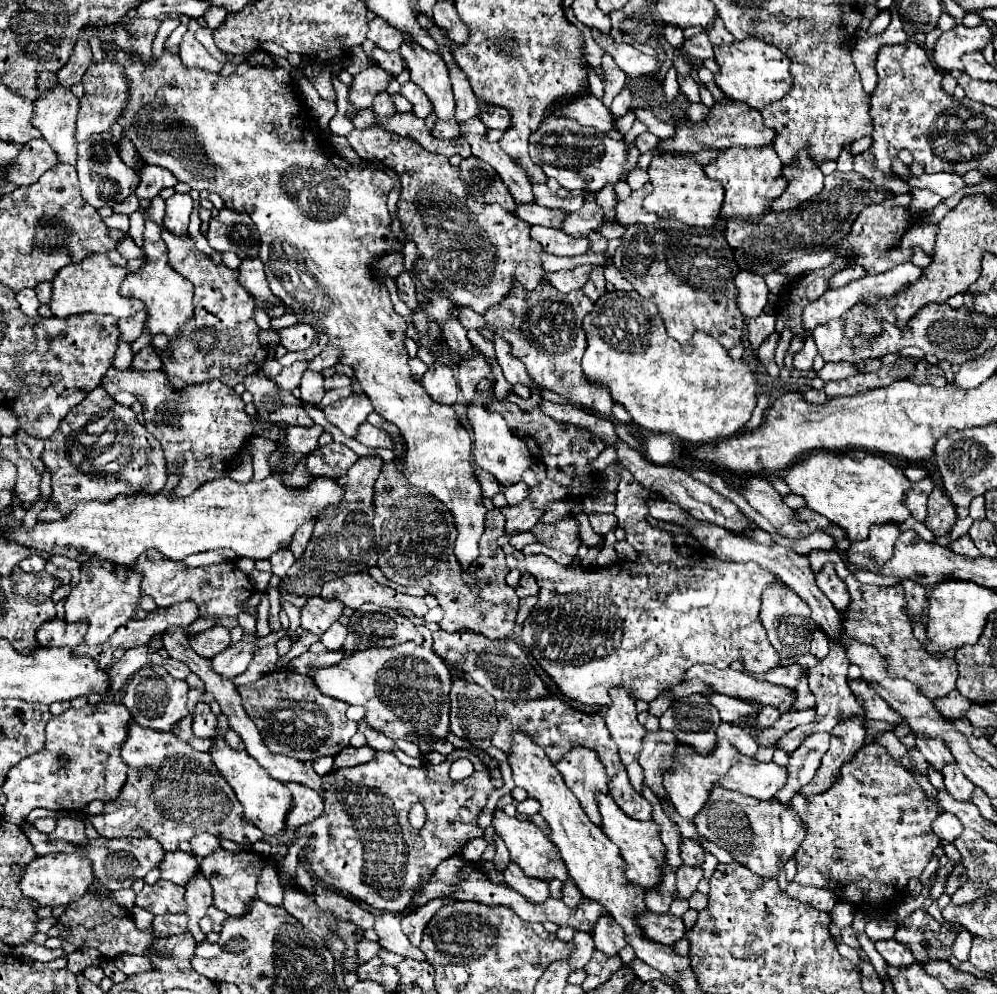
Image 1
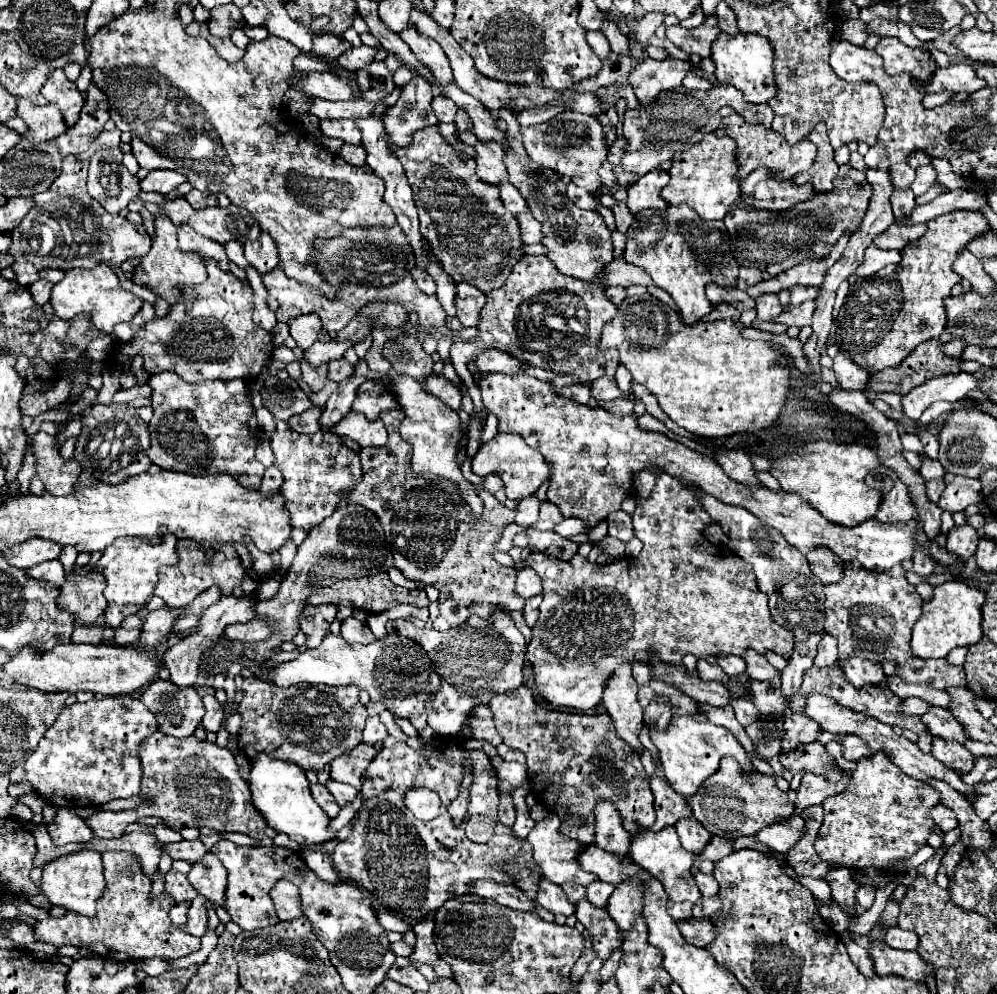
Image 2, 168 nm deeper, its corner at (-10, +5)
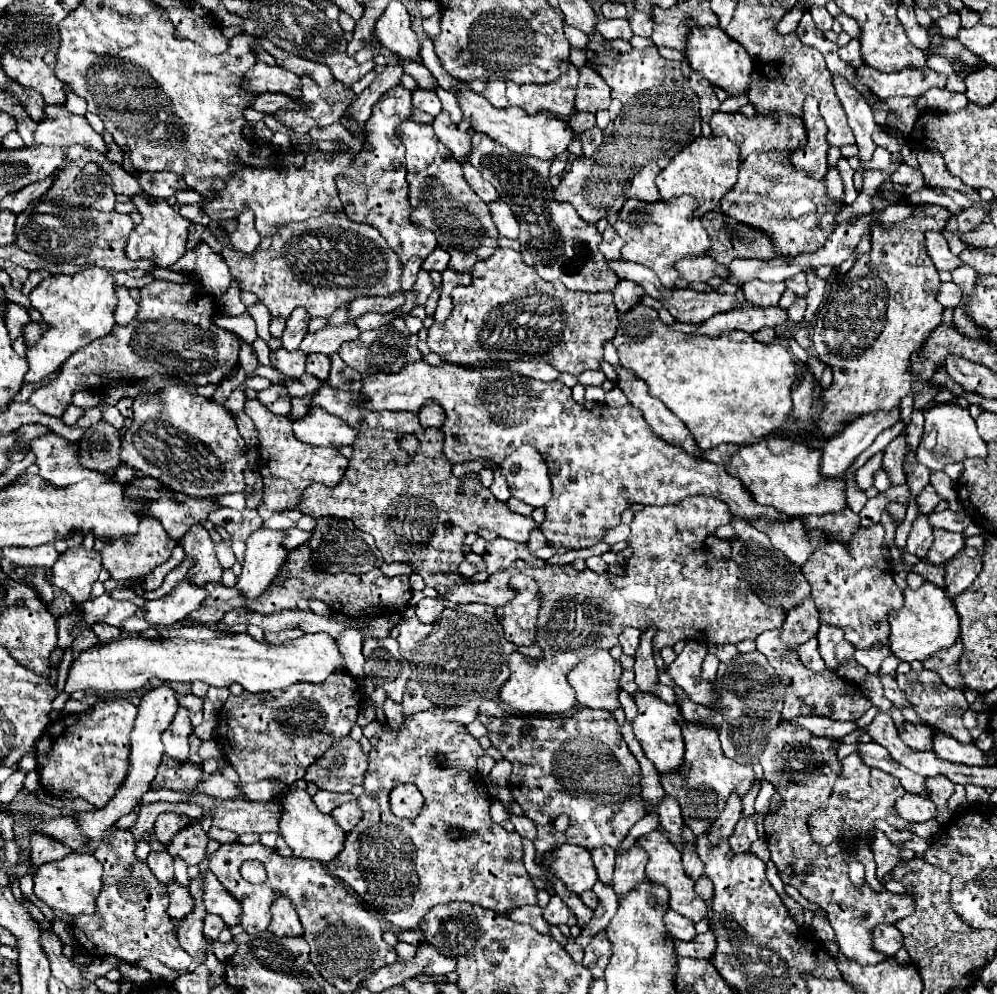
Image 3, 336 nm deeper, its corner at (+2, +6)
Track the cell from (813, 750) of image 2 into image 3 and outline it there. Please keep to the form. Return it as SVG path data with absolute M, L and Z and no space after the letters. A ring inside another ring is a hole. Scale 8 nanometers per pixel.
M778 723L772 729L772 733L768 733L768 745L766 745L764 753L760 755L760 765L764 769L764 779L774 785L774 789L780 795L782 803L780 803L780 807L776 811L768 811L766 817L764 817L766 841L768 841L772 861L776 863L782 881L794 885L802 893L802 897L806 897L810 903L816 903L822 911L826 911L826 917L828 917L828 921L830 921L830 925L834 929L840 951L848 959L862 961L862 965L874 965L876 961L880 961L880 953L872 953L872 929L878 923L891 921L891 924L895 924L904 917L908 917L913 913L915 904L911 898L904 898L911 897L906 893L876 891L868 883L864 883L862 887L856 887L848 877L848 863L846 863L846 857L844 857L844 851L842 851L844 845L840 841L830 843L830 845L820 845L810 837L808 817L814 811L818 811L822 807L828 807L828 797L832 793L834 779L840 775L840 761L838 761L836 753L838 753L838 741L836 739L816 737L808 729L796 727L792 723Z

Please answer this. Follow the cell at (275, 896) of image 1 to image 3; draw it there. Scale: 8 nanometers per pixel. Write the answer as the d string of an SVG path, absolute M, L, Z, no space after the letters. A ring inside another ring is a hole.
M278 897L272 905L272 923L268 931L276 937L302 937L302 925L292 909L292 903L284 897Z

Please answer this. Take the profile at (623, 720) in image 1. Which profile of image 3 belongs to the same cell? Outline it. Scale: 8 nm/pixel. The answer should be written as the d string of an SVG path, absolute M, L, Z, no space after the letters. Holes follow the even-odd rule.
M596 651L590 657L584 657L570 673L568 683L576 691L580 705L590 709L606 709L614 713L618 703L618 679L622 667L608 651Z

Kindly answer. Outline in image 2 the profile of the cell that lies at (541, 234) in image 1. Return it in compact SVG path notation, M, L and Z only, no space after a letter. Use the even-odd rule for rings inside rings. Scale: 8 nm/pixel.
M518 214L516 218L520 222L520 234L526 244L538 244L540 240L544 240L542 224L538 220L534 220L532 214Z

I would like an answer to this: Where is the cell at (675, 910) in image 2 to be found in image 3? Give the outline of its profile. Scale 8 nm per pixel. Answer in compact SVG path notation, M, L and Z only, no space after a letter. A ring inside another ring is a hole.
M672 909L666 913L664 923L666 923L668 931L680 941L692 941L692 937L696 937L694 923L688 917L684 917L684 915L680 915L680 913L672 911Z

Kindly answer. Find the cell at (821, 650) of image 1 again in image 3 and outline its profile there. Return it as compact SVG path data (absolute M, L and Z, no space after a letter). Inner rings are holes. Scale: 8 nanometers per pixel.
M808 639L806 643L802 643L802 645L798 647L798 655L800 655L800 661L802 661L808 669L812 669L814 673L822 673L822 671L826 669L824 659L820 657L820 653L818 653L818 649L816 649L816 639Z

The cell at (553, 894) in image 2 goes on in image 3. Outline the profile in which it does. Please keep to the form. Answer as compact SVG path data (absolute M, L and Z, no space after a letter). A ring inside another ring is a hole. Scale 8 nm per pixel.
M552 897L550 899L550 905L544 909L544 919L550 923L550 925L576 925L576 917L574 913L564 905L564 901L560 901L560 897Z

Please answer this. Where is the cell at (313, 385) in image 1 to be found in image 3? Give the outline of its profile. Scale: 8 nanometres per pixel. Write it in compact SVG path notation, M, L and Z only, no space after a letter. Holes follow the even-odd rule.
M272 349L270 359L276 369L280 369L286 377L302 377L304 375L304 353L298 351L286 351L286 349Z

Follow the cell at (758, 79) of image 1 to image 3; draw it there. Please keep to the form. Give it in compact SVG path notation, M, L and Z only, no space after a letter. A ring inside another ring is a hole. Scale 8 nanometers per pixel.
M694 27L688 33L684 55L690 69L704 77L706 81L710 81L710 85L720 87L730 95L740 95L746 91L754 69L754 61L748 57L746 49L738 41L732 41L720 27Z

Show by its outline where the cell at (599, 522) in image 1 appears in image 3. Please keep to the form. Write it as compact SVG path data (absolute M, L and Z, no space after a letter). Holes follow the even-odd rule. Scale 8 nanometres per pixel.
M618 525L616 529L612 529L612 533L606 537L606 543L610 545L616 545L616 543L622 543L626 541L630 535L630 527L628 525Z

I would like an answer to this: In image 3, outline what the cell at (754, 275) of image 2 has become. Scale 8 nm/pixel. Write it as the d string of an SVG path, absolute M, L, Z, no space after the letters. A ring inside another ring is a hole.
M710 255L686 257L676 261L676 269L684 281L708 281L712 277L726 277L728 269Z

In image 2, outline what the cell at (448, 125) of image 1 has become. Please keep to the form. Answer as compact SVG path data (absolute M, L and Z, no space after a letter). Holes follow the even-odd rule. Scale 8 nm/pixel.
M436 96L434 102L432 102L432 108L434 108L434 114L440 122L454 122L456 120L456 110L458 106L450 100L450 98L444 98L444 96Z

